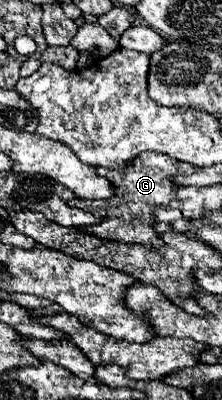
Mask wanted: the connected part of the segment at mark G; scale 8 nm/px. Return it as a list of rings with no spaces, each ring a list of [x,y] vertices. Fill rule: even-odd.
[[[146,152],[138,164],[132,164],[130,168],[124,170],[110,170],[110,168],[96,168],[96,172],[104,178],[108,178],[114,184],[114,196],[108,200],[82,200],[74,198],[68,204],[76,206],[80,210],[92,212],[96,216],[102,216],[104,220],[94,226],[84,226],[86,232],[102,236],[106,240],[116,240],[116,242],[126,242],[126,244],[142,244],[142,246],[162,246],[160,234],[154,230],[154,224],[158,222],[154,218],[154,210],[158,206],[168,206],[176,198],[176,188],[178,184],[174,182],[174,176],[178,174],[190,174],[196,172],[196,166],[174,160],[166,154],[156,154],[156,152]]]

